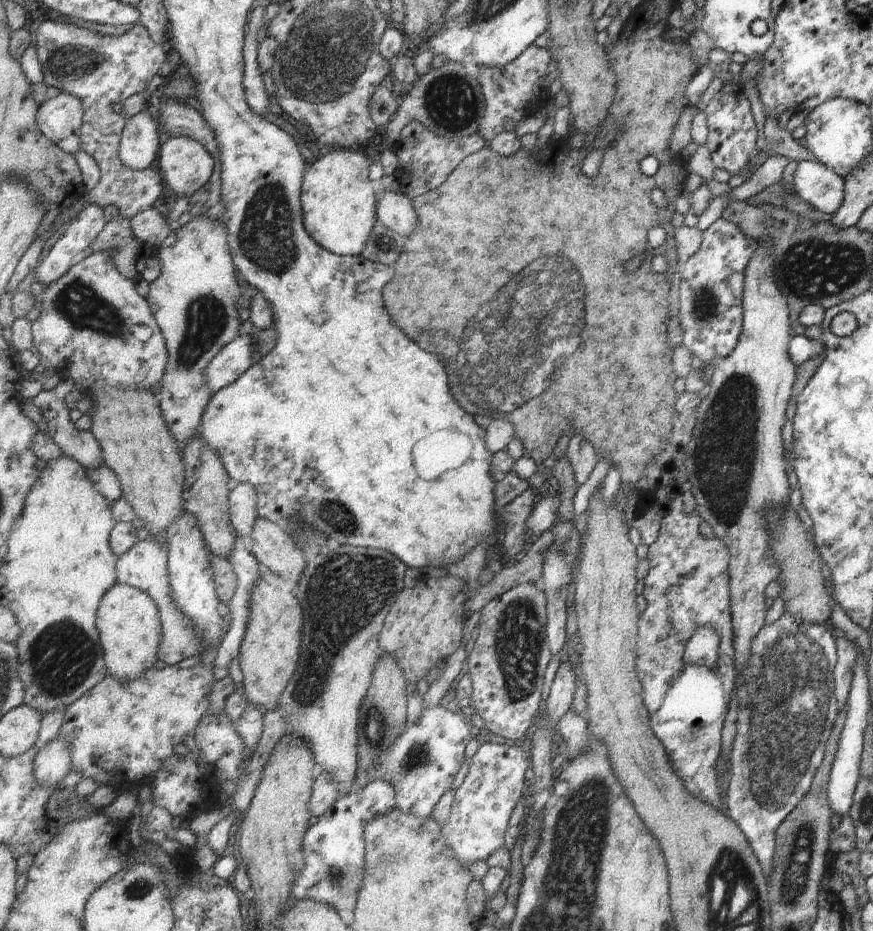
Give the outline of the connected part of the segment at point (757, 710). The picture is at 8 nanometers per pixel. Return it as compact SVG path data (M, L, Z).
M784 613L776 622L760 628L759 635L752 640L748 668L738 674L735 685L738 696L736 737L730 752L726 794L728 808L725 813L735 821L751 844L766 878L772 870L776 830L810 791L835 726L838 713L833 680L837 664L836 637L828 626L802 622Z

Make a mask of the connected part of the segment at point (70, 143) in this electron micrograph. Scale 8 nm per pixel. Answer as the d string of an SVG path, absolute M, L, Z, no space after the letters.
M60 93L45 102L39 112L40 130L65 152L78 154L82 148L85 113L83 100L72 93Z

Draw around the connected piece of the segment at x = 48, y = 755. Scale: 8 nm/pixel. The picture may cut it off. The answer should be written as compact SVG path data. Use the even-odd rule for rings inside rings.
M60 735L39 752L35 763L36 778L46 788L58 787L71 772L72 748L68 746L68 740Z

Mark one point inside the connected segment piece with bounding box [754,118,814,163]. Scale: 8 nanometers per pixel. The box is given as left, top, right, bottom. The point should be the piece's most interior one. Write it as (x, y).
(779, 142)

